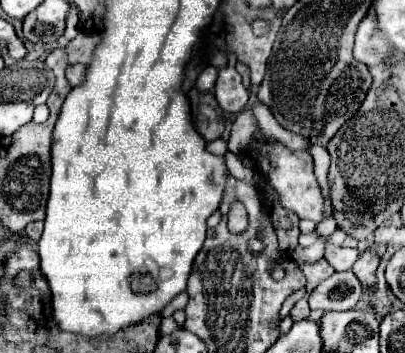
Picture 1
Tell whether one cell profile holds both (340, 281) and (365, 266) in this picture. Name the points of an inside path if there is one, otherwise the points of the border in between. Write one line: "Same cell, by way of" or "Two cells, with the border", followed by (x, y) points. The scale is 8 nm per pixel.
Two cells, with the border (351, 272), (355, 273), (355, 276), (360, 280), (360, 285), (362, 285), (362, 287), (364, 287), (366, 291)

